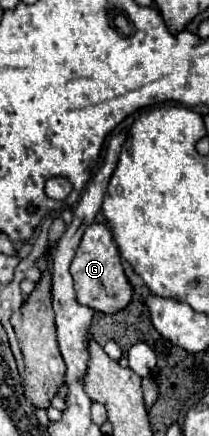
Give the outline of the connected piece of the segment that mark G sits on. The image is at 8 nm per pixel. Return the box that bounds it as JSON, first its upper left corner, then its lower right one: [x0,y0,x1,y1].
[70,224,132,314]

